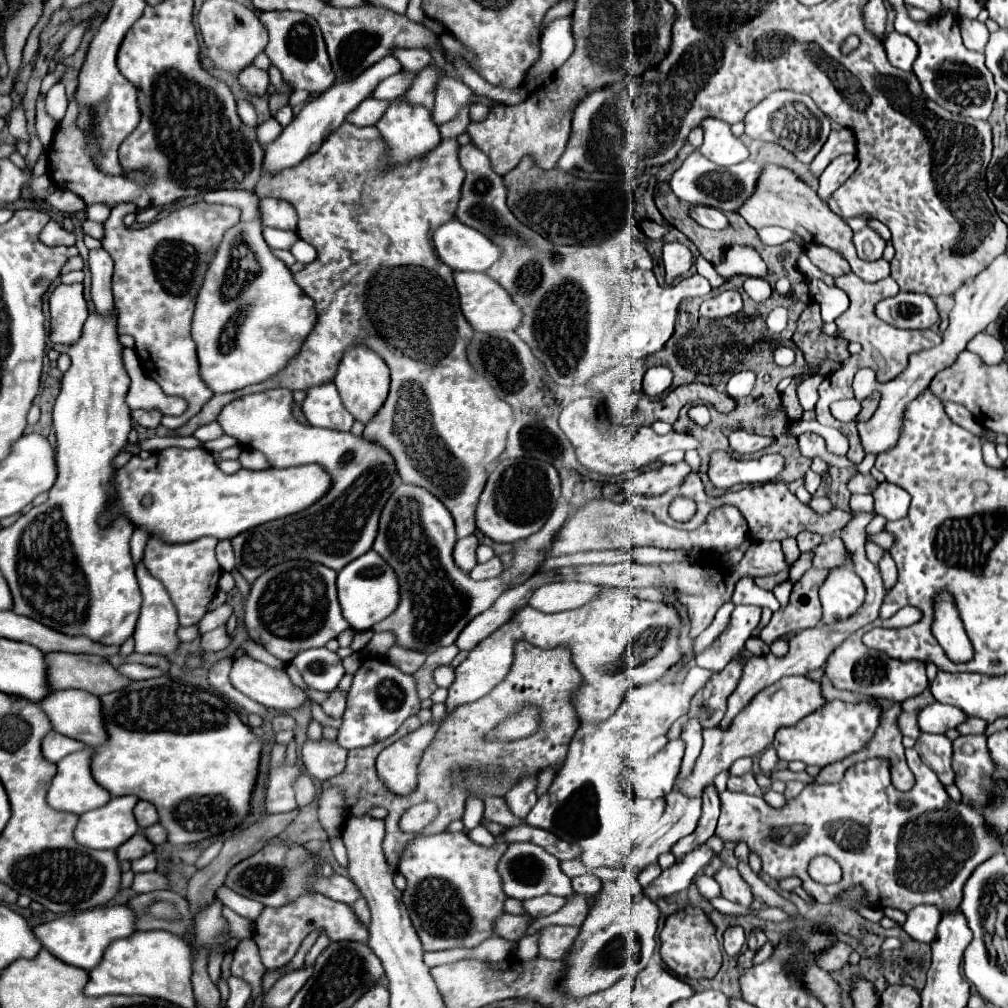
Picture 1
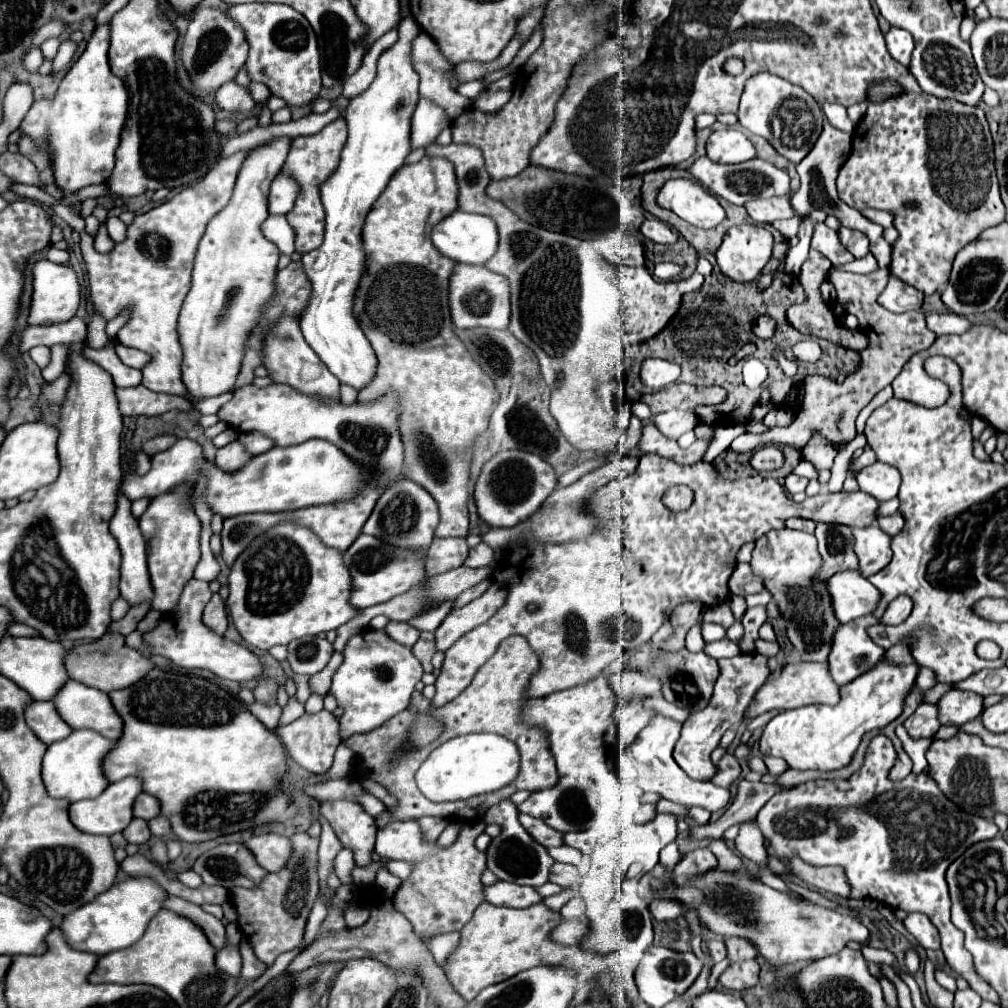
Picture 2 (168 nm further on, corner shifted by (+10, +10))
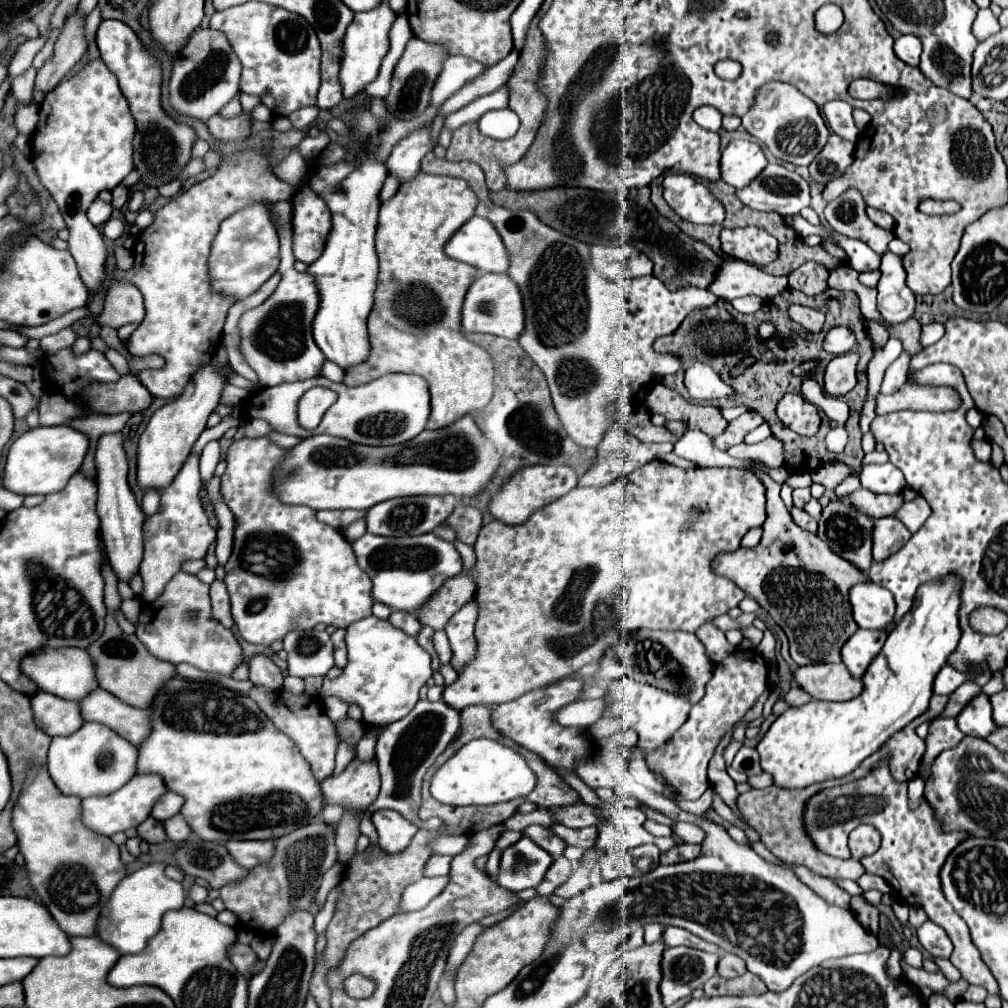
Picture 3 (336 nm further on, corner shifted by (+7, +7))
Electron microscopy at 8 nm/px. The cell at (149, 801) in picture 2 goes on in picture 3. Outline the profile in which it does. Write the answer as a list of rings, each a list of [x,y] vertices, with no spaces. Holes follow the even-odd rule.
[[[167,791],[151,809],[151,817],[157,819],[157,821],[167,821],[169,817],[177,815],[179,809],[183,805],[183,797],[179,797],[177,793],[171,793]]]

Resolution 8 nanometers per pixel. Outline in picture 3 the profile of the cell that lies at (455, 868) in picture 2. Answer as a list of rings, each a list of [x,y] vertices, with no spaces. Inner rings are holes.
[[[379,809],[371,815],[371,821],[379,833],[379,845],[387,853],[403,851],[417,833],[417,827],[397,811]]]

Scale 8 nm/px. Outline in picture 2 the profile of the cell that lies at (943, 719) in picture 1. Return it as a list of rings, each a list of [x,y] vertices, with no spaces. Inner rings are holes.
[[[950,690],[938,702],[940,722],[962,726],[974,718],[978,718],[984,710],[984,698],[980,694],[970,694],[968,690]]]

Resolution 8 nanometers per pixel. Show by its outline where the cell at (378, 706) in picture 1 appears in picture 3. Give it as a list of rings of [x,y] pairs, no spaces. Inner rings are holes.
[[[373,615],[349,625],[345,641],[349,651],[347,665],[337,679],[325,677],[319,697],[337,697],[349,705],[359,705],[363,723],[373,727],[385,727],[405,717],[419,701],[419,689],[433,675],[429,653],[425,653],[413,637]]]

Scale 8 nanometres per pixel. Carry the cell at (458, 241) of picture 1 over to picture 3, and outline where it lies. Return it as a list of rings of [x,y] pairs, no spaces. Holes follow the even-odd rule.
[[[477,215],[471,217],[465,225],[461,225],[453,233],[453,237],[445,245],[445,253],[451,259],[457,259],[457,261],[463,261],[463,263],[473,265],[477,269],[477,275],[483,275],[485,271],[489,271],[489,273],[505,273],[507,267],[509,267],[507,251],[505,251],[505,245],[501,241],[499,233],[495,231],[495,227],[487,219],[481,219]]]

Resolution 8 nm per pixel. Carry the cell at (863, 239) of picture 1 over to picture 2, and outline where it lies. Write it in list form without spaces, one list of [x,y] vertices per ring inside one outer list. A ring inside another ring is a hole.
[[[838,228],[838,238],[842,242],[842,246],[854,254],[854,258],[864,258],[870,252],[870,242],[868,238],[858,232],[858,230],[850,230],[850,228]]]

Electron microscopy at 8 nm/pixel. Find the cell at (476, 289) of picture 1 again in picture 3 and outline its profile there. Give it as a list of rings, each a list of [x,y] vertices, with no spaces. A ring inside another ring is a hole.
[[[483,273],[473,279],[465,293],[461,309],[461,327],[467,333],[491,333],[507,339],[517,339],[523,331],[521,293],[507,273]]]

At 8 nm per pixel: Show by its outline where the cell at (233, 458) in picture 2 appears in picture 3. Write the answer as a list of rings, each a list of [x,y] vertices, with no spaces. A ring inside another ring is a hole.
[[[241,439],[233,441],[227,451],[227,469],[221,477],[221,495],[227,507],[237,517],[235,547],[225,565],[225,585],[231,595],[231,613],[241,637],[249,643],[269,647],[295,629],[313,629],[319,623],[333,627],[347,627],[353,621],[371,615],[371,581],[355,561],[351,543],[325,523],[315,519],[309,507],[293,507],[277,501],[273,493],[273,471],[287,451],[273,445],[269,439]]]

